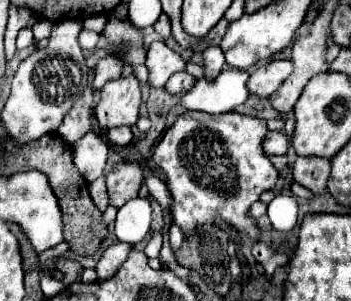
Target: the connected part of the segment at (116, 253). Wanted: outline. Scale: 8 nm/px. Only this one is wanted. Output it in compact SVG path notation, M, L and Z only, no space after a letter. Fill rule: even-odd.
M115 243L115 245L107 247L105 253L103 253L103 257L99 259L99 263L97 263L97 267L95 267L99 279L103 281L103 279L113 277L113 275L117 273L119 265L127 259L127 255L129 255L131 249L133 249L133 247L128 243Z

